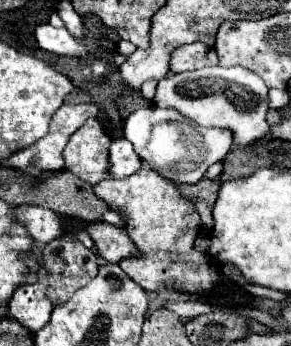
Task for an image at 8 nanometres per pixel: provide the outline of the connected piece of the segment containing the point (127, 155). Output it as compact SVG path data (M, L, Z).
M124 138L114 140L110 144L110 156L108 156L108 160L110 160L108 172L114 178L130 176L130 174L134 174L142 166L142 160L136 158L136 152L134 152L132 144L128 140L124 140Z

